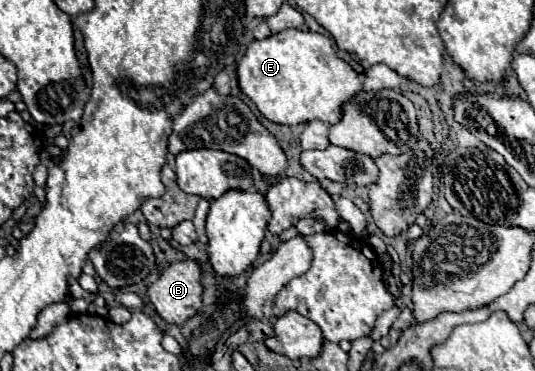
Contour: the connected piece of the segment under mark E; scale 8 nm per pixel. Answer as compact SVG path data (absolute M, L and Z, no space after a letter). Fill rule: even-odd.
M298 28L248 44L236 76L242 94L256 104L262 116L286 126L312 120L336 124L340 120L340 104L360 92L364 80L362 74L336 56L328 36Z

